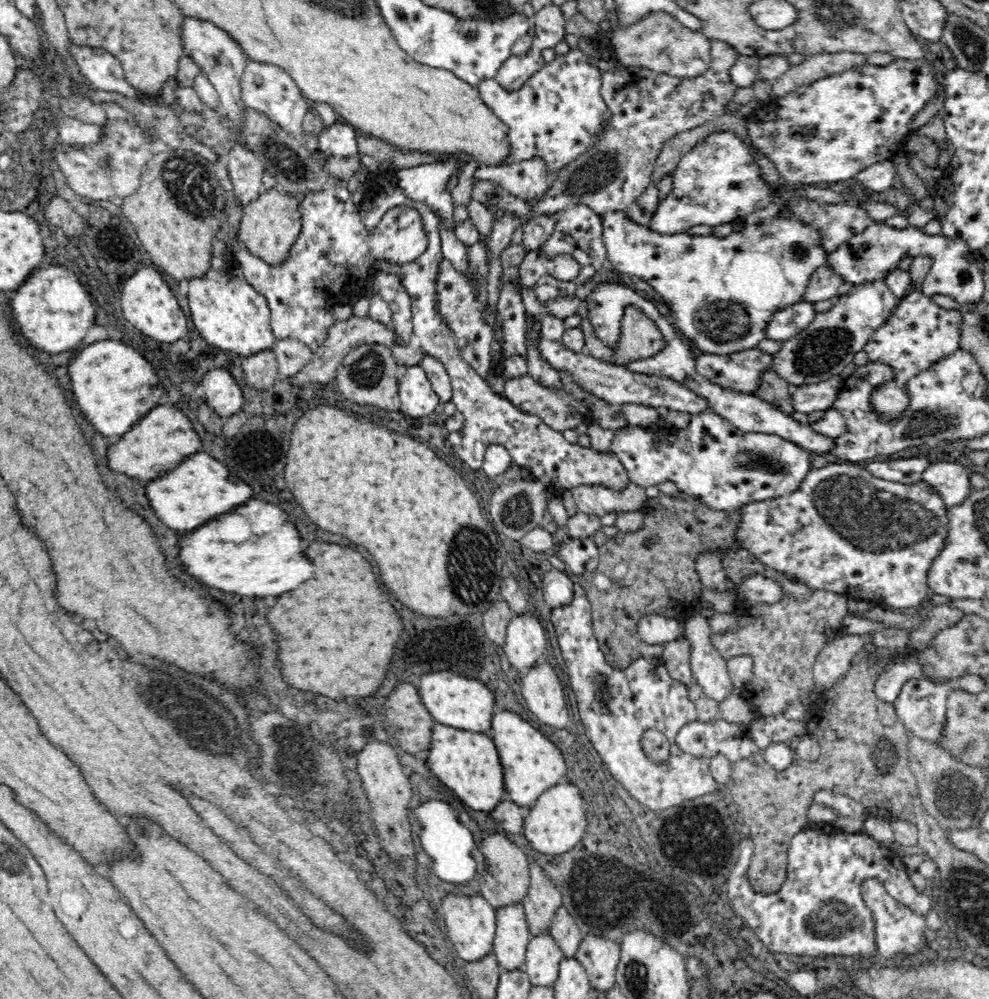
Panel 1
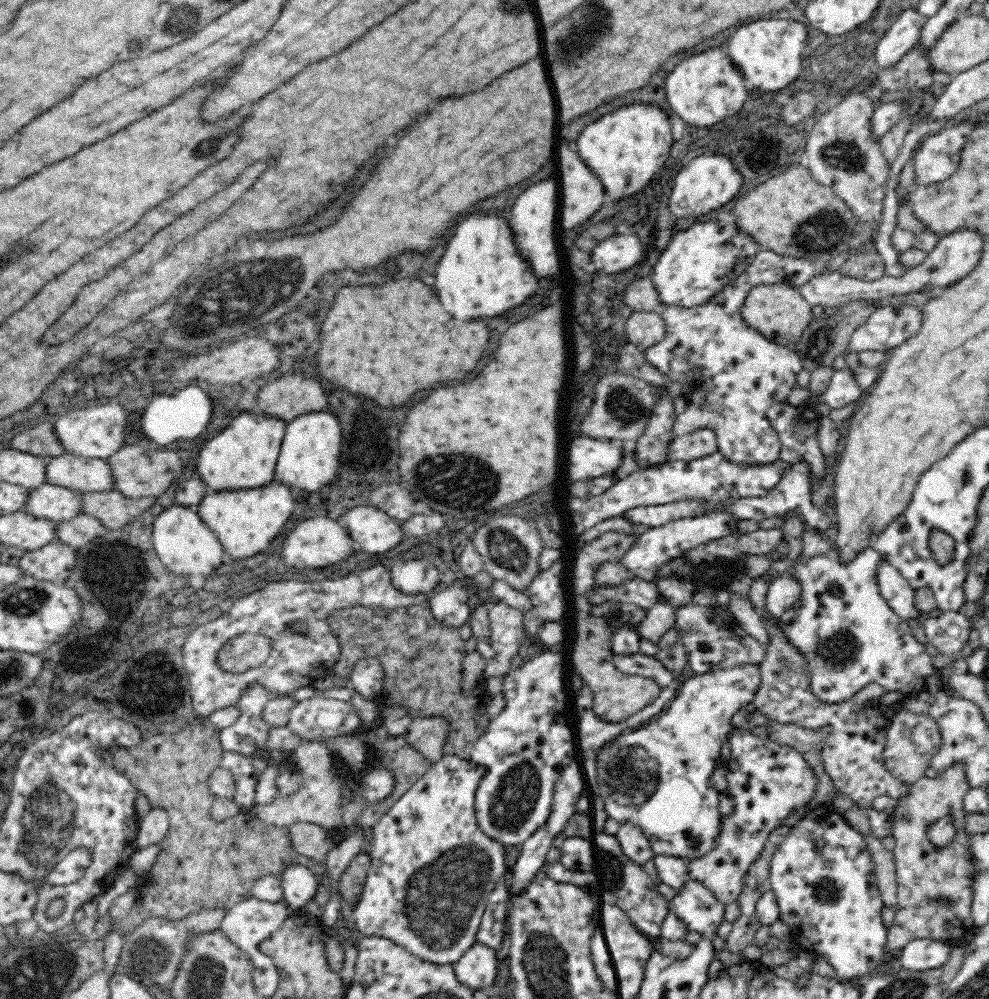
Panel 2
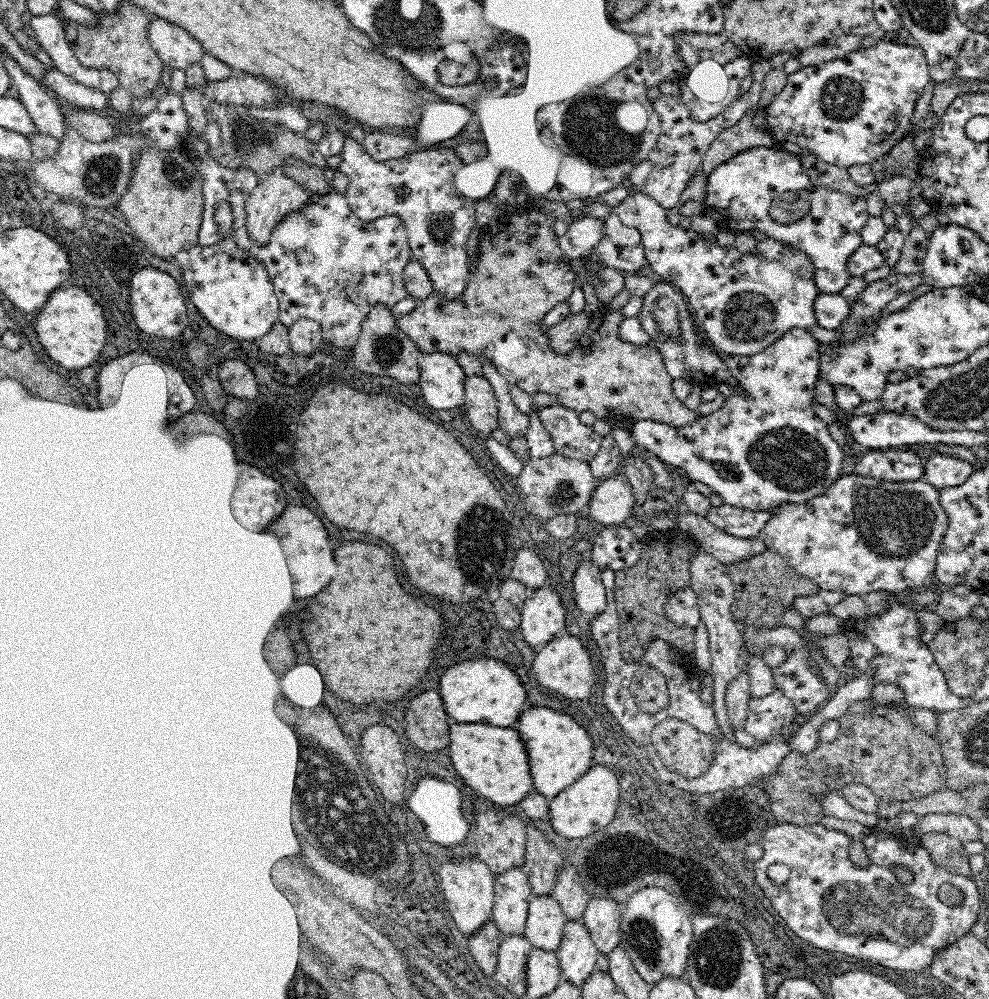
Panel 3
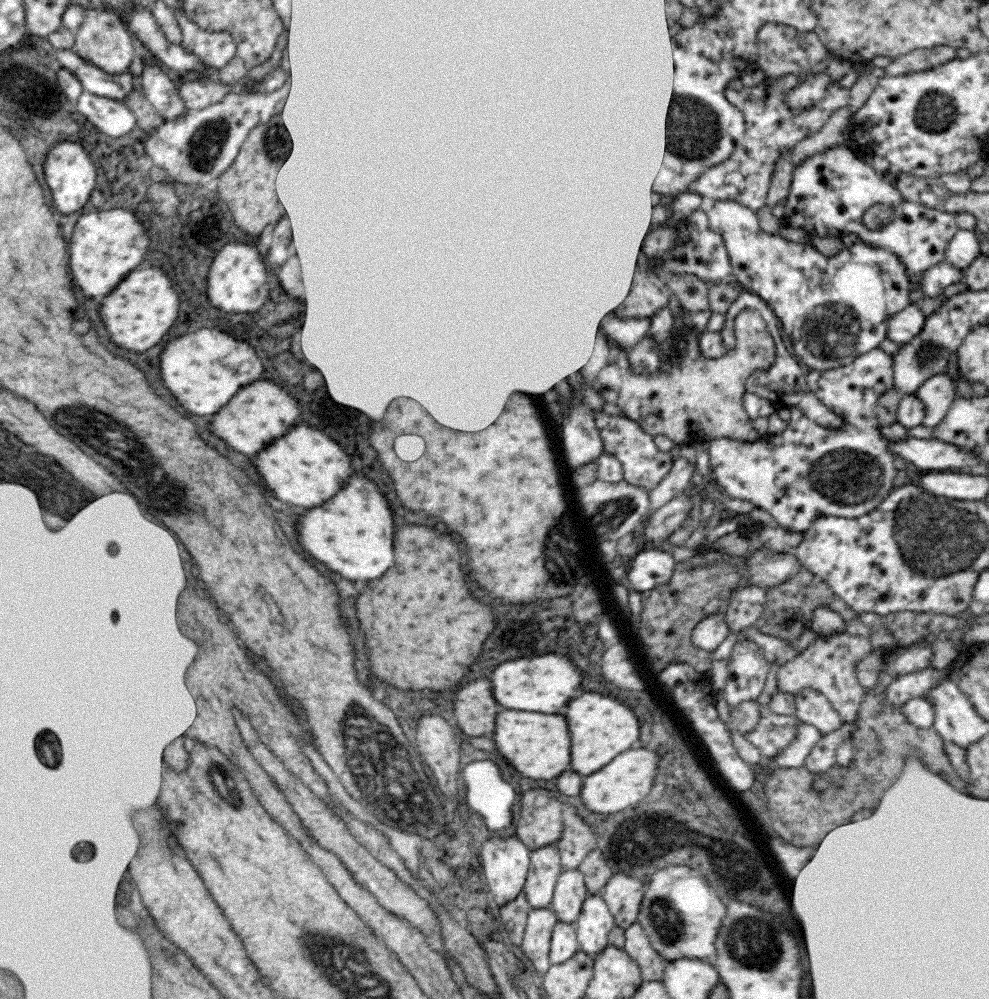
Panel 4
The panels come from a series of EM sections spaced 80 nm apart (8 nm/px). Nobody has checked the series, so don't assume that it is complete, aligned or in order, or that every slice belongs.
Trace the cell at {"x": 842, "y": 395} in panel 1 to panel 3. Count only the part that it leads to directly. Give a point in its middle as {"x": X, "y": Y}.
{"x": 988, "y": 392}

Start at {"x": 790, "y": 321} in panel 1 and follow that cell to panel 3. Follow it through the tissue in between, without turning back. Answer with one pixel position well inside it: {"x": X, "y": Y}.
{"x": 831, "y": 309}

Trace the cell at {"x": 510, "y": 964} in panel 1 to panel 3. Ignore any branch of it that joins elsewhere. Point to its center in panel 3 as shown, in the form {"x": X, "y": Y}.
{"x": 512, "y": 894}

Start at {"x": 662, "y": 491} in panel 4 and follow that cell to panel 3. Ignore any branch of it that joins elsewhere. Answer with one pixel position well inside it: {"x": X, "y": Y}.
{"x": 608, "y": 463}

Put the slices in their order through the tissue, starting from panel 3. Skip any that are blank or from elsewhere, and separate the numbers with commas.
3, 4, 2, 1

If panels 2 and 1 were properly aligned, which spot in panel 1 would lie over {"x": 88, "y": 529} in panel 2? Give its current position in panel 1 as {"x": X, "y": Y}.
{"x": 561, "y": 916}

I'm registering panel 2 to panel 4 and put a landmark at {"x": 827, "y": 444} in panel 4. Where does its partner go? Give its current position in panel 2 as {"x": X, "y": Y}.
{"x": 552, "y": 773}

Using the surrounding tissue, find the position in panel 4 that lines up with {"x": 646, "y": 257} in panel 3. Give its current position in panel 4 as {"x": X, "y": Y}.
{"x": 733, "y": 264}

